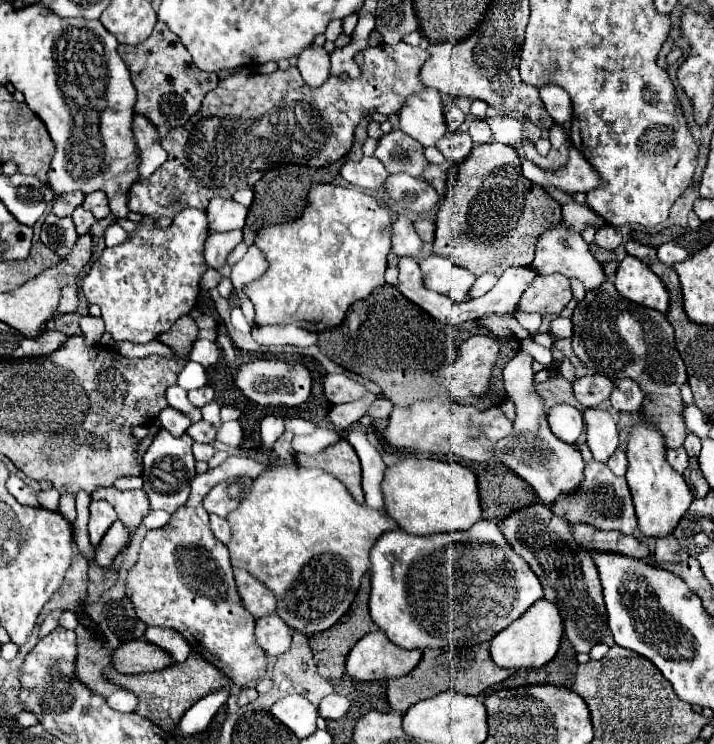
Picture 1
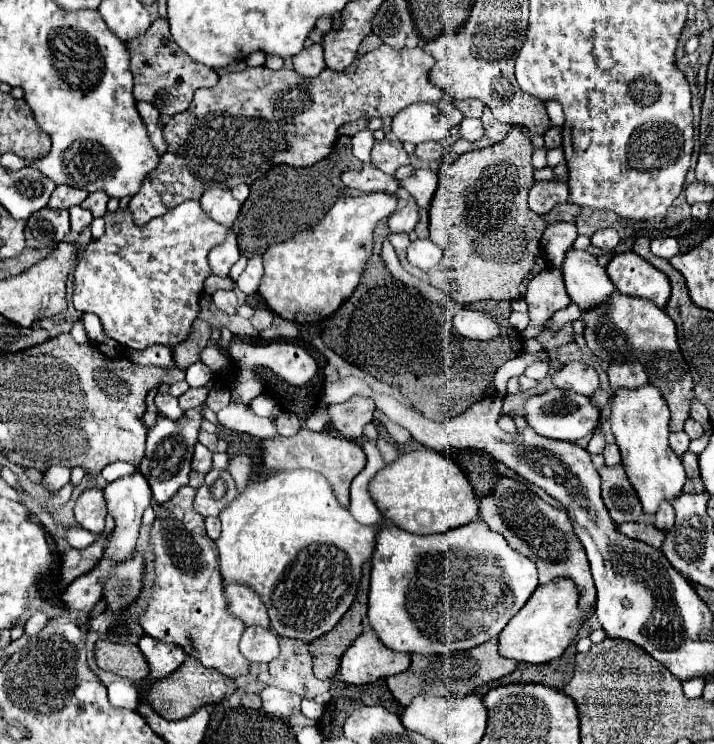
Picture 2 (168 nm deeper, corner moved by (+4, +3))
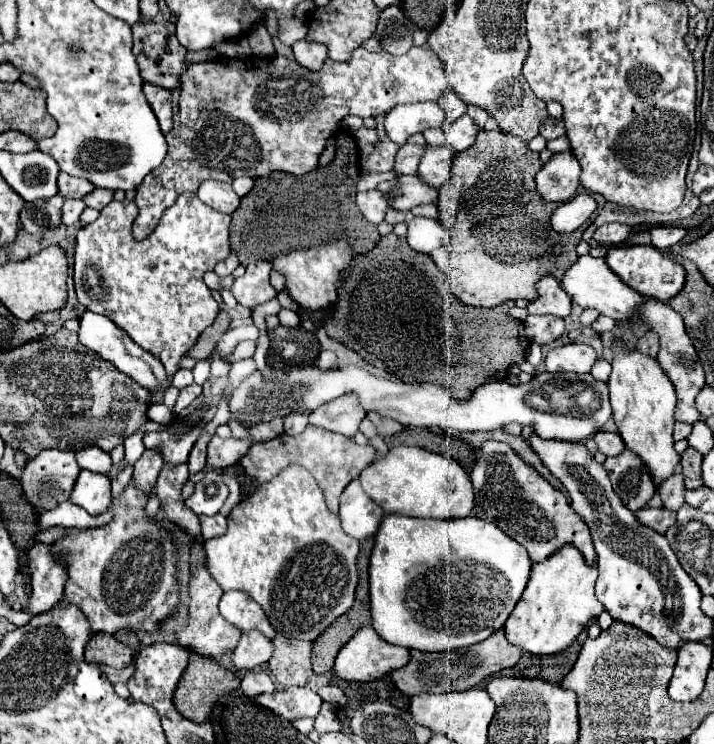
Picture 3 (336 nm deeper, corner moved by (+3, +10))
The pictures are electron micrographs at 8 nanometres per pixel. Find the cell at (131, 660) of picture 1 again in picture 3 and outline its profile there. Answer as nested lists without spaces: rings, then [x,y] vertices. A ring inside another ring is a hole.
[[[97,633],[89,639],[85,647],[85,661],[97,665],[109,665],[113,669],[123,669],[133,661],[133,649],[119,643],[113,635]]]

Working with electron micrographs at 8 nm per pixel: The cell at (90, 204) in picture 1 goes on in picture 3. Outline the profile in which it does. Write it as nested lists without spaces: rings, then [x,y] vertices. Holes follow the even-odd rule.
[[[95,189],[93,193],[85,195],[85,197],[83,197],[83,201],[85,201],[89,207],[93,207],[93,209],[101,211],[107,203],[111,203],[111,201],[113,201],[113,191],[111,191],[111,189]]]

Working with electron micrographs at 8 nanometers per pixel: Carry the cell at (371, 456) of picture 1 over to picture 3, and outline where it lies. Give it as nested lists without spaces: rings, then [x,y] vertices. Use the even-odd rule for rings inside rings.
[[[355,479],[347,485],[347,489],[341,495],[339,519],[341,529],[353,539],[361,541],[369,535],[375,535],[383,519],[383,509],[375,501],[371,501],[371,497],[367,497],[359,481]]]

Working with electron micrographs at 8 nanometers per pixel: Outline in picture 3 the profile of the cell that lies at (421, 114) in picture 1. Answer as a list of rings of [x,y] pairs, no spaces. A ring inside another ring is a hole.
[[[405,103],[393,107],[385,117],[387,137],[403,147],[407,139],[431,127],[443,127],[445,111],[437,103]]]

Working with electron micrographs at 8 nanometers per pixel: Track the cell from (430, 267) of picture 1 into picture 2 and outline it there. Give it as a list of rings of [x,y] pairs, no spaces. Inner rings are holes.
[[[412,240],[408,246],[408,262],[424,272],[430,272],[442,264],[444,252],[430,240]]]

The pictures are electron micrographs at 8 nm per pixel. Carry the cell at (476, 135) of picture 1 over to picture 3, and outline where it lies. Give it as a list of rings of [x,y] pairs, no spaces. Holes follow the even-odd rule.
[[[463,115],[455,119],[445,133],[447,133],[447,147],[453,151],[453,155],[457,155],[475,143],[479,129],[469,115]]]

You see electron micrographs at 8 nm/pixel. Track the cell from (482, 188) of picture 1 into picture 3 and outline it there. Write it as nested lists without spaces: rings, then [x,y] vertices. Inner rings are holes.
[[[479,131],[477,135],[477,141],[475,145],[471,145],[465,153],[459,153],[453,161],[453,171],[451,171],[451,179],[439,189],[439,209],[441,209],[441,225],[445,225],[445,229],[449,229],[449,245],[443,245],[439,247],[437,251],[431,253],[431,257],[435,259],[435,263],[439,265],[439,269],[449,277],[449,285],[451,285],[451,293],[455,297],[459,297],[465,305],[483,305],[483,307],[495,307],[503,301],[509,301],[509,299],[527,299],[527,301],[533,301],[537,299],[537,289],[535,289],[535,283],[541,279],[541,277],[547,277],[547,275],[553,275],[557,281],[563,279],[563,273],[577,261],[577,245],[581,241],[581,233],[583,233],[583,227],[577,229],[575,233],[571,235],[561,235],[557,231],[551,229],[551,215],[553,211],[561,205],[561,203],[551,203],[551,201],[545,201],[539,191],[537,191],[537,185],[535,185],[535,175],[539,173],[539,169],[543,167],[541,159],[539,159],[539,153],[533,153],[529,151],[527,143],[525,141],[517,141],[515,137],[503,137],[501,131]],[[555,245],[561,245],[563,251],[559,255],[553,253],[553,247]]]

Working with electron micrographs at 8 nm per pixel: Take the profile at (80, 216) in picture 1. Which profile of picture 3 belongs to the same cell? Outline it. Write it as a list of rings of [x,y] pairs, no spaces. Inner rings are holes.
[[[65,199],[61,221],[63,221],[65,225],[73,225],[73,223],[77,223],[77,221],[79,221],[79,215],[83,213],[85,207],[87,207],[87,205],[85,205],[81,199]]]

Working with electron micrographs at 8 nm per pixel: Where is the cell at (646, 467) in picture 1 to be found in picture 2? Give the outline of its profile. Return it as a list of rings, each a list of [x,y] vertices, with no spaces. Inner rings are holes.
[[[652,384],[636,390],[618,390],[612,398],[612,434],[622,454],[622,466],[632,482],[646,514],[656,514],[662,502],[674,502],[682,494],[686,474],[680,458],[668,446],[668,420],[670,410]]]

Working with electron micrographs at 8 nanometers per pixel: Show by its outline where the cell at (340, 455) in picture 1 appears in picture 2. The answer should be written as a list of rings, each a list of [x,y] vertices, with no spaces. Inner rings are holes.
[[[300,430],[298,434],[290,438],[276,438],[276,440],[264,440],[262,442],[262,462],[268,470],[294,470],[294,468],[310,468],[328,478],[332,482],[332,488],[340,500],[342,506],[350,504],[350,482],[354,476],[364,468],[366,456],[362,448],[348,440],[338,438],[328,432],[312,432],[312,430]]]

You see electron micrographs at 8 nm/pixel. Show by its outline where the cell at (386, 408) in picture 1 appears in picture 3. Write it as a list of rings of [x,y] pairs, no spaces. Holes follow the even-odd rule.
[[[339,397],[337,401],[321,405],[317,411],[309,413],[309,425],[353,437],[365,415],[367,413],[357,405],[355,397]]]

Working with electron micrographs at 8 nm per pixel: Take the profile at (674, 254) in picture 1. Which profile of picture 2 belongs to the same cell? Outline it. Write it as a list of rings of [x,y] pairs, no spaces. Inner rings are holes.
[[[654,238],[654,240],[652,240],[652,254],[660,256],[660,258],[670,260],[670,258],[676,256],[678,252],[680,252],[680,250],[678,250],[676,238]]]

